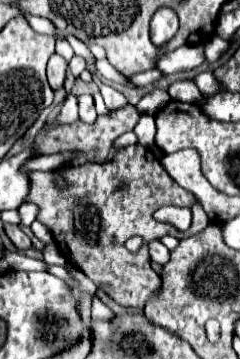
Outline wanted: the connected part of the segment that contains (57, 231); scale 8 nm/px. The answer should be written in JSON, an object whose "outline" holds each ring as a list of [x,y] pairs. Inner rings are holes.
{"outline":[[[128,104],[126,108],[114,110],[110,116],[98,116],[92,126],[76,122],[72,126],[40,132],[36,144],[42,154],[78,150],[78,156],[60,168],[64,178],[70,182],[68,190],[58,192],[54,188],[52,172],[32,172],[32,188],[28,196],[28,202],[38,204],[38,220],[52,232],[54,242],[66,260],[80,268],[92,282],[108,284],[108,296],[128,308],[144,308],[144,302],[160,292],[162,278],[150,266],[146,244],[138,254],[132,254],[126,250],[124,242],[132,236],[142,236],[144,242],[150,242],[166,234],[182,240],[198,234],[210,224],[200,202],[196,202],[188,190],[172,182],[170,174],[166,174],[152,150],[144,146],[116,150],[112,146],[114,138],[134,128],[138,116],[140,112],[136,106]],[[166,204],[188,206],[192,210],[192,226],[186,232],[178,232],[174,226],[152,218],[152,214]]]}

